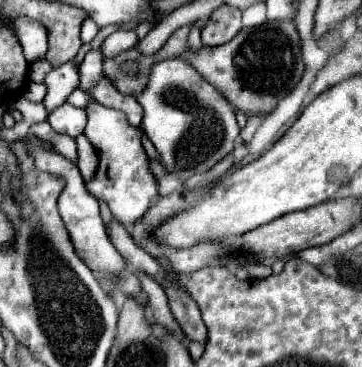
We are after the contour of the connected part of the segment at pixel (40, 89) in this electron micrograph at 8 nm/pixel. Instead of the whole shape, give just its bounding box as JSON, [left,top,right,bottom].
[23,82,47,102]

